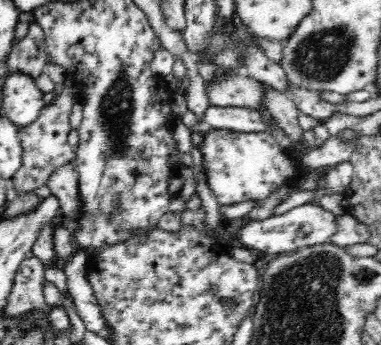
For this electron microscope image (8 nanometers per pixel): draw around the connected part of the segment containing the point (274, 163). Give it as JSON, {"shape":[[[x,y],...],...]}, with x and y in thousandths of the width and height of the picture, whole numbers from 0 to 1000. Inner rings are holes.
{"shape":[[[556,374],[530,391],[535,406],[522,429],[533,455],[530,481],[543,533],[575,594],[612,597],[648,580],[680,591],[743,533],[772,536],[780,516],[811,493],[790,475],[793,446],[766,423],[761,438],[743,435],[714,386]]]}

